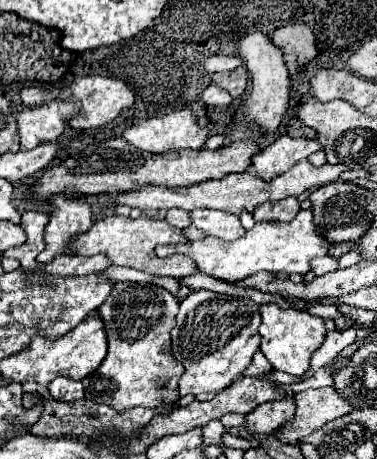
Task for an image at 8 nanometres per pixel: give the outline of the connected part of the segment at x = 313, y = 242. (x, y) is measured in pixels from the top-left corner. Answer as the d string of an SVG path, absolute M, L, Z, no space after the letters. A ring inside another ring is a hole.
M300 210L294 220L290 222L256 222L242 238L226 242L218 238L202 238L202 240L190 240L182 244L168 244L158 246L156 256L166 258L172 254L184 254L194 260L200 272L214 276L218 280L244 280L246 276L252 276L254 272L298 272L304 274L310 270L310 260L314 256L324 256L328 252L326 240L322 240L320 232L312 224L312 210Z

